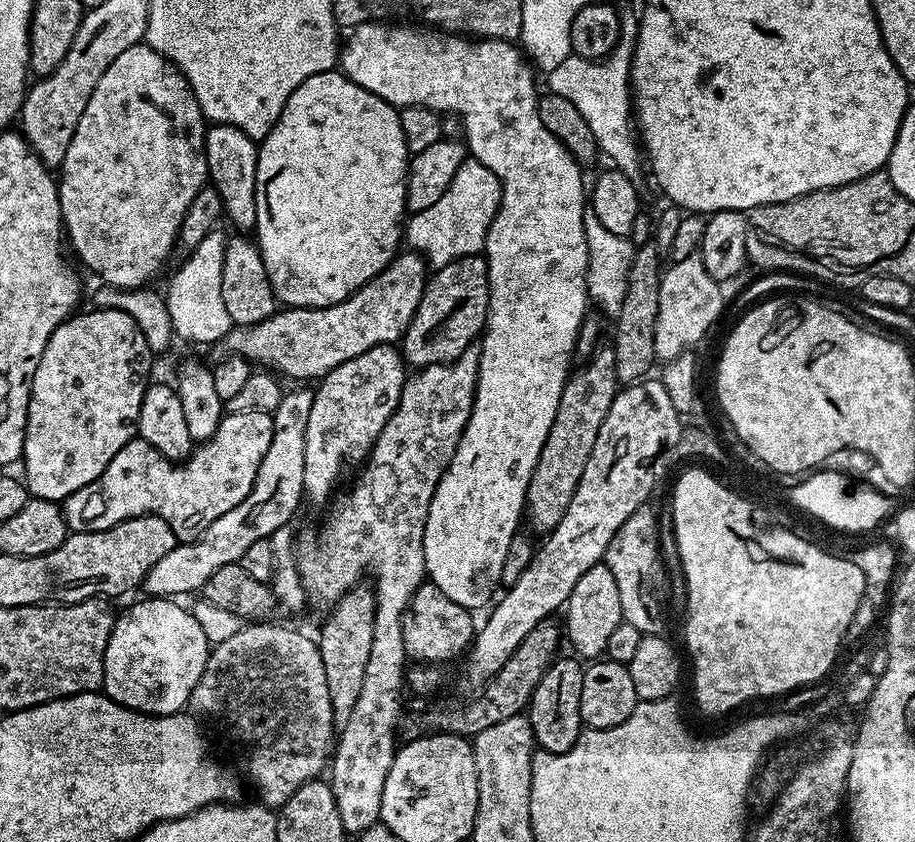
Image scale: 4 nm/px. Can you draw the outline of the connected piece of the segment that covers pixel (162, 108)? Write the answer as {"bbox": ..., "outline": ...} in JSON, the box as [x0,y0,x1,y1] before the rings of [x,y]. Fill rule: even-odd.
{"bbox":[58,42,209,289],"outline":[[[146,42],[130,46],[130,50],[122,50],[109,68],[98,78],[98,86],[94,86],[94,94],[90,94],[90,102],[78,118],[78,126],[74,130],[74,138],[70,138],[70,147],[66,150],[66,158],[62,171],[58,176],[60,189],[60,218],[66,240],[72,243],[76,256],[105,285],[118,289],[138,289],[151,285],[152,279],[160,272],[164,259],[173,255],[177,246],[177,236],[182,226],[183,216],[187,207],[194,200],[200,188],[209,183],[206,154],[204,153],[204,133],[206,121],[202,110],[198,106],[198,98],[194,98],[194,90],[189,86],[187,78],[177,70],[176,65],[170,63],[162,54],[158,54]]]}

